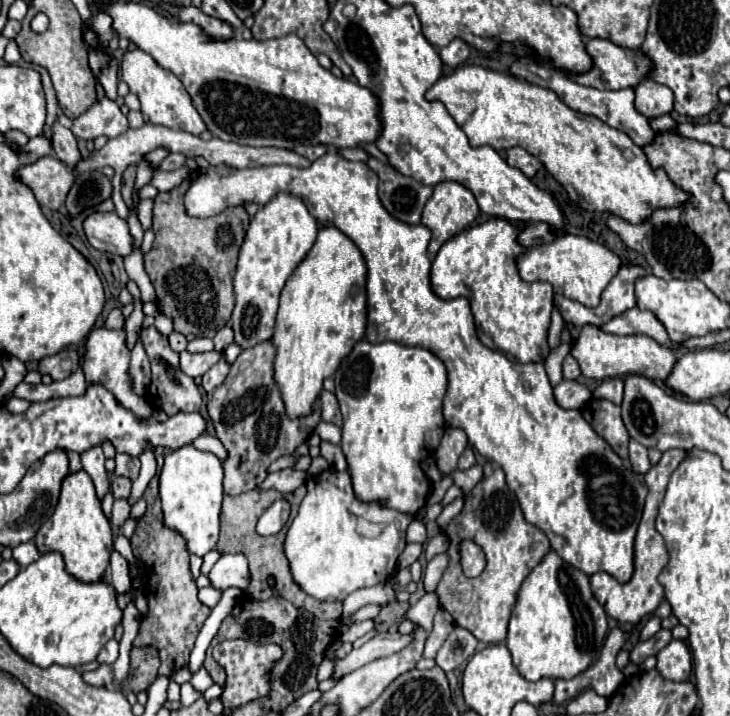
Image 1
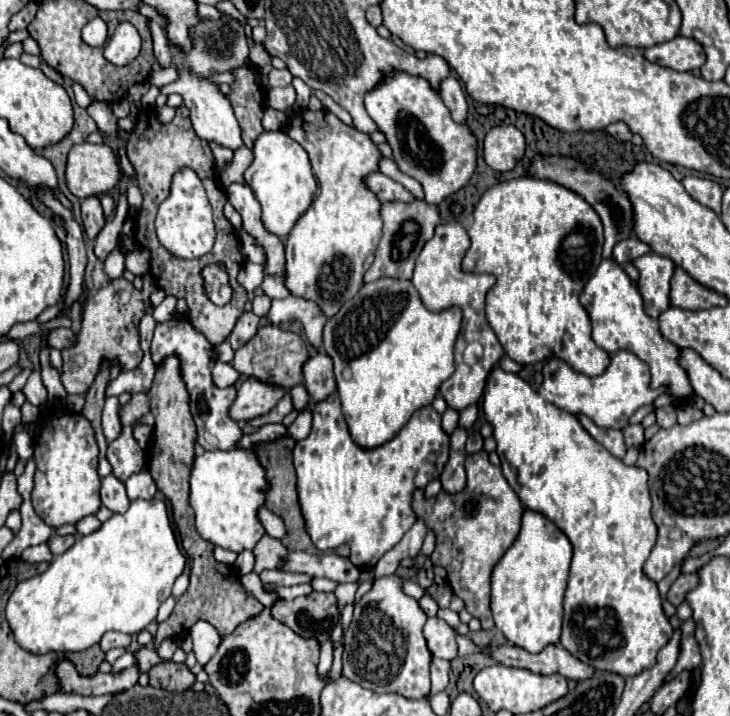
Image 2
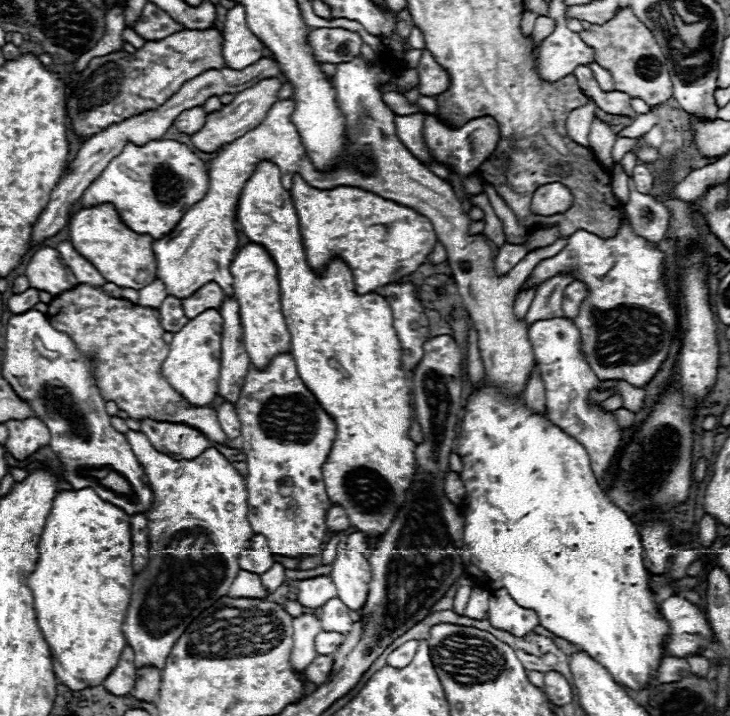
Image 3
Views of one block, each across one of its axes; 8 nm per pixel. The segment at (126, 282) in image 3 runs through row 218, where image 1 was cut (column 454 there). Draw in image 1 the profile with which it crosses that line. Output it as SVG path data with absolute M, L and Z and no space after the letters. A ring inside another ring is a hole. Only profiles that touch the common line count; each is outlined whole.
M458 66L450 76L442 76L428 92L428 102L442 102L456 124L464 130L470 140L470 146L490 146L494 150L508 150L514 146L528 148L544 168L566 188L572 202L578 202L582 208L592 212L612 212L632 224L638 224L650 216L654 208L670 208L688 202L688 194L674 186L666 172L652 170L642 148L636 146L628 134L608 126L596 116L580 114L568 108L552 90L540 88L526 80L518 80L482 66Z

